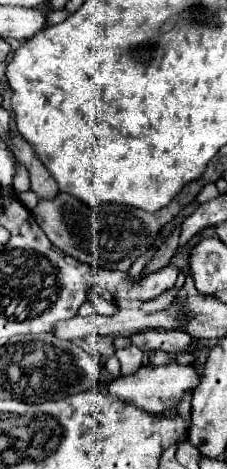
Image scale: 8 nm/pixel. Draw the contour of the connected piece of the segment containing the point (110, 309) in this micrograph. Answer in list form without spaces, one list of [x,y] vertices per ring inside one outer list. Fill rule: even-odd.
[[[91,288],[87,294],[89,294],[89,298],[91,298],[95,310],[97,310],[101,316],[113,316],[113,314],[119,310],[115,302],[107,302],[107,300],[103,300],[103,298],[97,294],[95,288]]]

